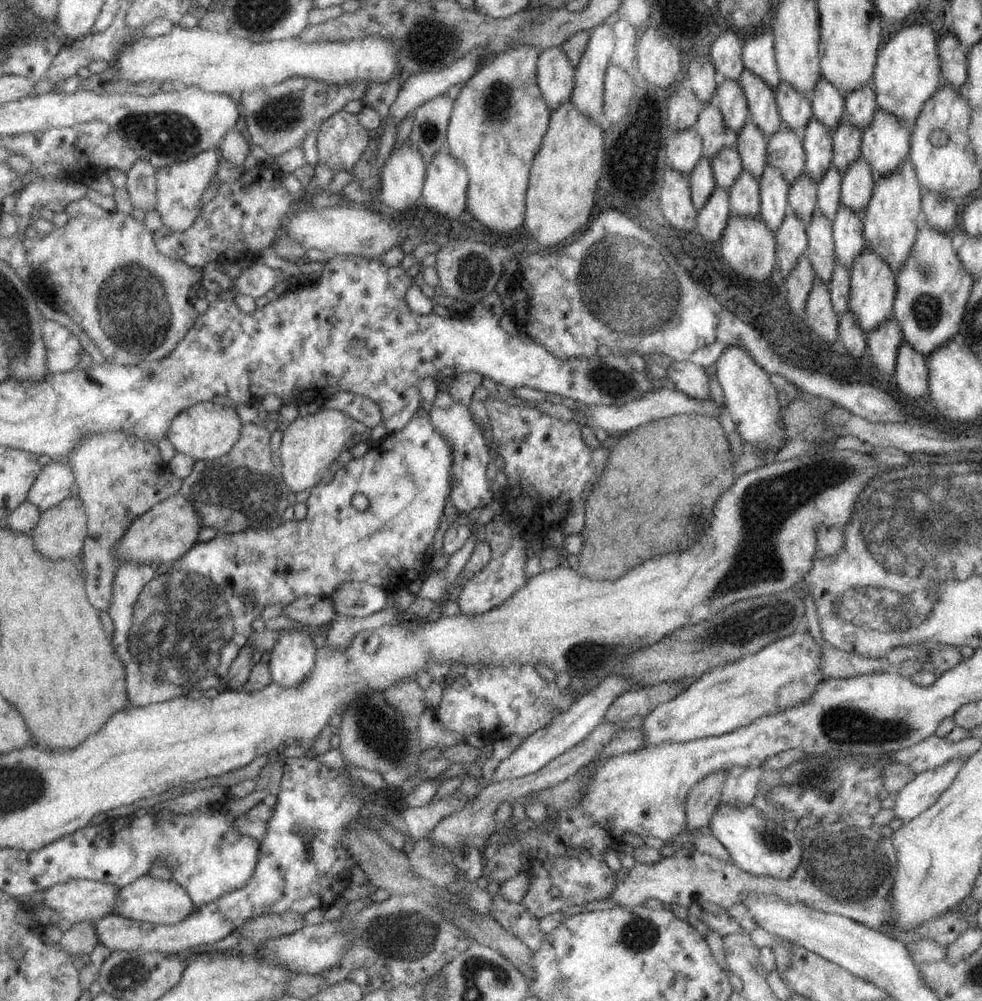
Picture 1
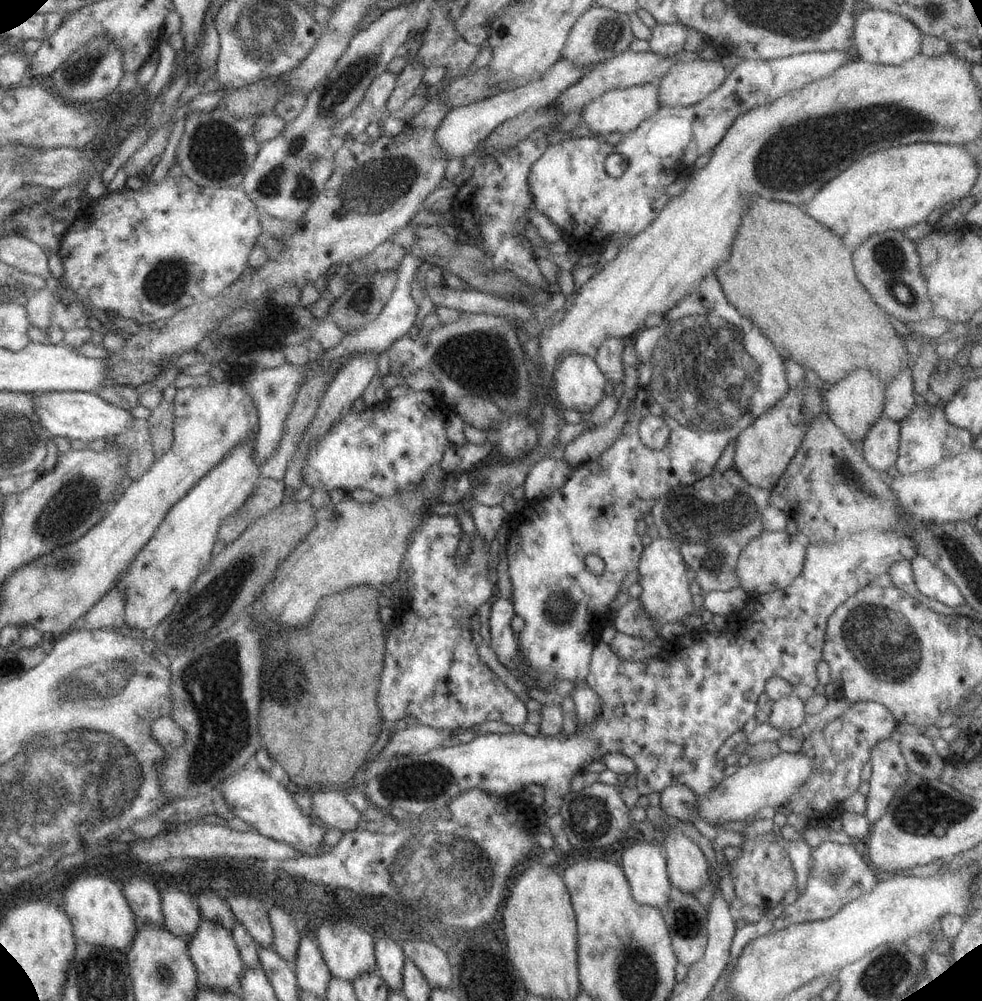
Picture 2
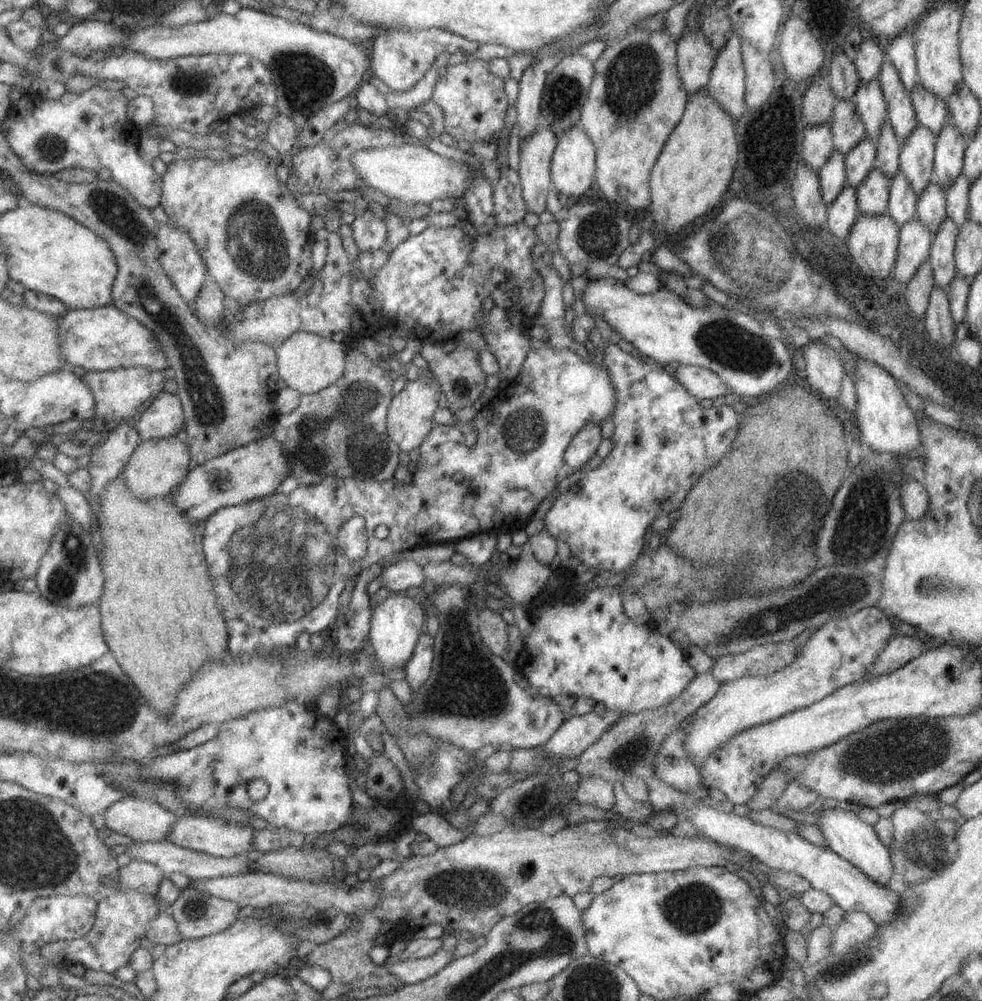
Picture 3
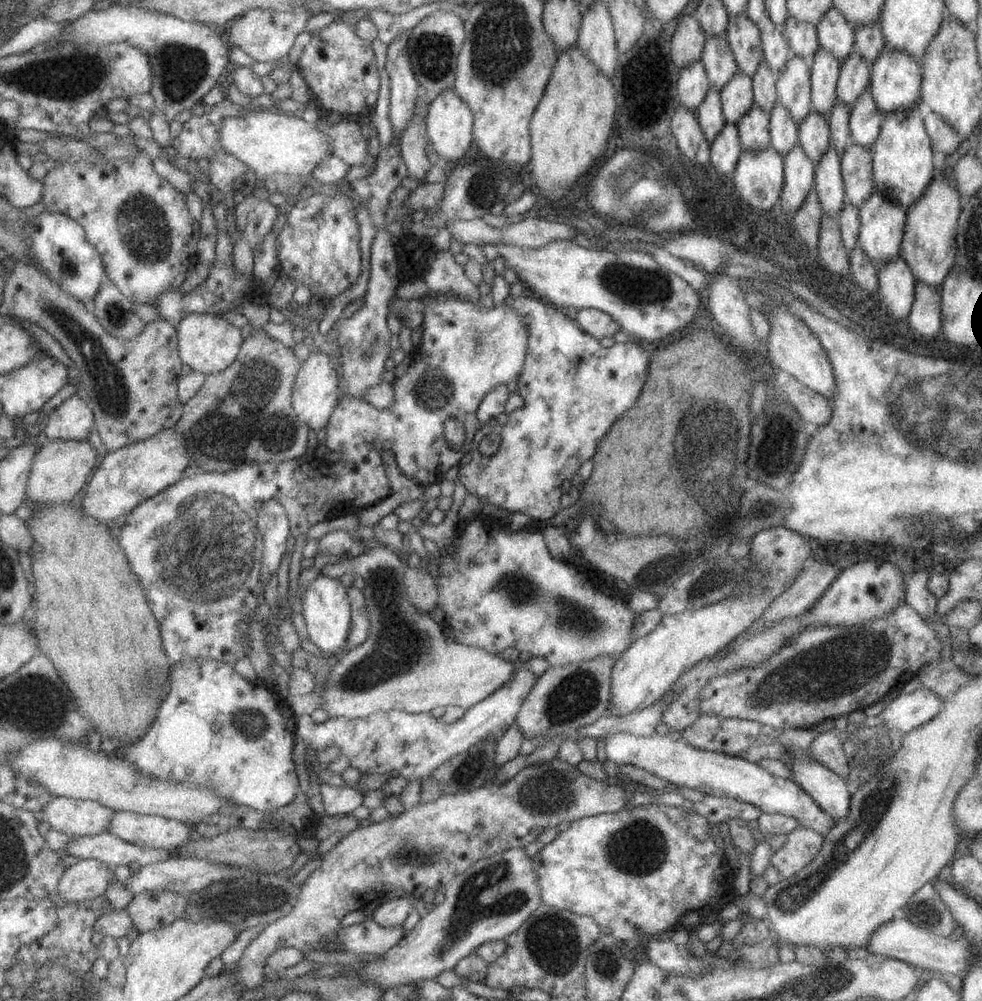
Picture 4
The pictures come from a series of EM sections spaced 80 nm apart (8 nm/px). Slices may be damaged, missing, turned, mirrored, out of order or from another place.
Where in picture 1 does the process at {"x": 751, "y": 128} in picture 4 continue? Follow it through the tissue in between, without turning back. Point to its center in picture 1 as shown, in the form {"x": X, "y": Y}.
{"x": 744, "y": 195}

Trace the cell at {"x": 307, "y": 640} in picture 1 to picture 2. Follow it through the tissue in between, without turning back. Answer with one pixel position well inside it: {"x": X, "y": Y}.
{"x": 578, "y": 383}

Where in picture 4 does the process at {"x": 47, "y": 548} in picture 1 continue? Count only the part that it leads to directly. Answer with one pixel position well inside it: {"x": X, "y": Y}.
{"x": 62, "y": 469}

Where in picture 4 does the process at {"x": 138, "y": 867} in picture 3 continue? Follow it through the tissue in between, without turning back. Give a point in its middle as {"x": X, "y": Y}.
{"x": 88, "y": 879}

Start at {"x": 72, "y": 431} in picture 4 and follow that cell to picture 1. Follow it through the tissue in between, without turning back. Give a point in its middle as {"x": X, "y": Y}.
{"x": 56, "y": 483}

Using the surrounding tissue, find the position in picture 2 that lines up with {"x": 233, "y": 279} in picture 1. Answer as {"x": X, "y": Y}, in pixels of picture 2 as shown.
{"x": 806, "y": 711}

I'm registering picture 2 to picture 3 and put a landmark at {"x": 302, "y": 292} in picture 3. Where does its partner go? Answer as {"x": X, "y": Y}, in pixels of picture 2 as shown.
{"x": 816, "y": 621}

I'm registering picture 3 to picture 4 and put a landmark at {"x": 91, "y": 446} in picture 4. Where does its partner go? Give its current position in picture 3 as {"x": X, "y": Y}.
{"x": 182, "y": 450}

